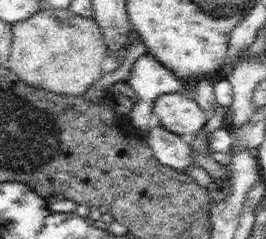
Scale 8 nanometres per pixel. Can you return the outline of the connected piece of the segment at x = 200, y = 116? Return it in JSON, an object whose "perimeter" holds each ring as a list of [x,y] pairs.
{"perimeter":[[[179,93],[159,96],[155,100],[155,114],[168,130],[182,136],[189,134],[193,139],[200,136],[210,118],[196,98]]]}

